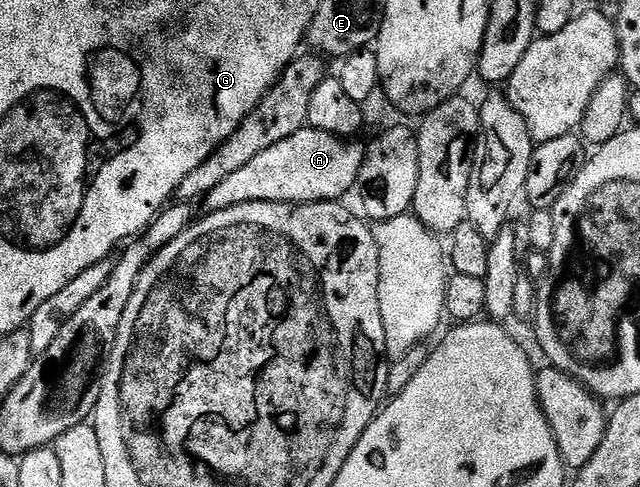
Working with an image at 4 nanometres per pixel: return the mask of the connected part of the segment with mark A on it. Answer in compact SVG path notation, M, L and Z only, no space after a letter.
M306 128L295 132L295 136L287 136L287 140L279 140L267 152L259 152L247 168L239 168L239 172L234 172L232 176L227 176L223 184L217 185L205 199L203 206L205 210L214 212L217 210L227 210L232 206L247 204L248 202L288 202L290 204L300 204L303 202L335 202L344 199L344 194L352 186L358 185L358 178L361 166L364 164L366 147L360 146L360 141L346 140L337 137L335 134L328 134L322 130Z

